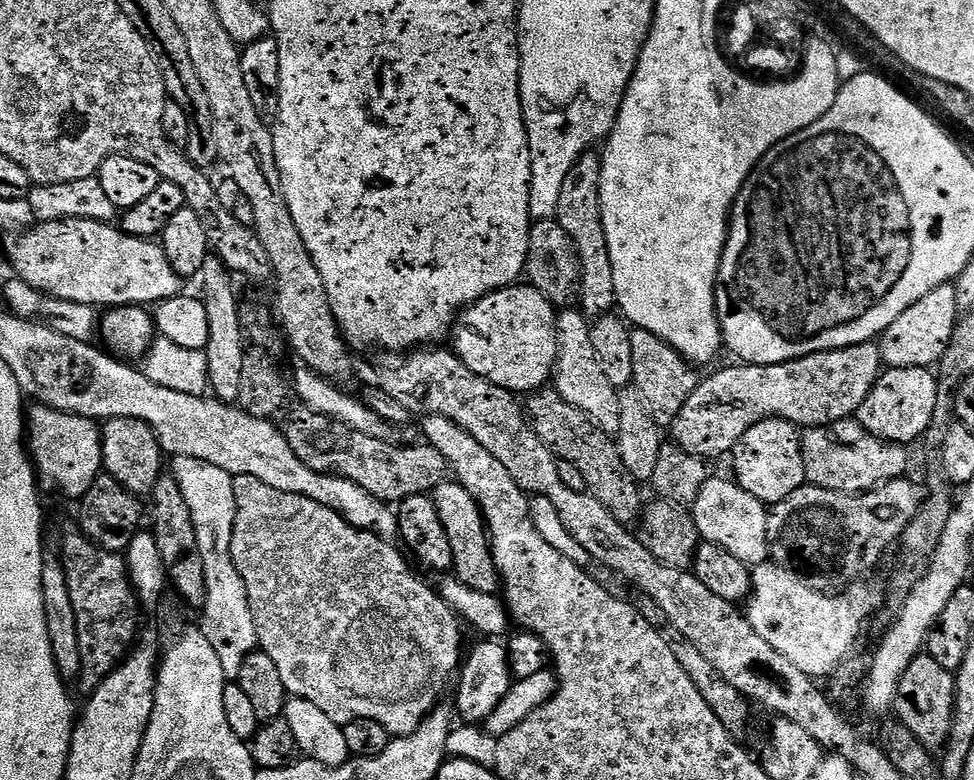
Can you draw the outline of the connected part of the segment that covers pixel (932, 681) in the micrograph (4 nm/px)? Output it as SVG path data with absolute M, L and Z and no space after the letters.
M921 654L906 666L902 682L898 682L894 716L899 723L910 730L929 750L943 749L948 743L952 729L952 715L956 709L956 677L951 672L942 670L934 658Z

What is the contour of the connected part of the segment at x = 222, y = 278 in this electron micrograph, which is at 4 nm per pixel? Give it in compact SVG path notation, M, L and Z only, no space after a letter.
M209 254L204 263L204 269L200 271L199 283L204 283L202 299L206 308L207 321L209 322L209 341L203 352L206 354L206 366L208 367L208 387L211 395L224 404L235 405L238 401L240 381L242 379L242 358L244 357L244 331L240 321L242 300L236 297L236 288L232 285L233 273L225 268L223 262L214 254Z

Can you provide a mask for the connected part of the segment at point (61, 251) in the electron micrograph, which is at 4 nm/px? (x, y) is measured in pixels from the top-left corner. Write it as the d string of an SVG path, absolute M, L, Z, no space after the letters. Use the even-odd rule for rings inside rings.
M61 219L50 220L44 223L37 223L35 226L21 231L8 244L8 260L12 263L12 268L19 279L25 280L30 287L36 288L38 291L45 293L58 300L69 300L70 302L82 302L90 304L97 310L111 310L113 308L127 308L129 306L157 306L164 300L172 299L181 295L182 278L174 270L174 266L170 266L170 258L166 258L163 248L155 239L143 240L137 236L128 236L125 232L120 231L115 223L105 222L103 220L84 220L84 219Z

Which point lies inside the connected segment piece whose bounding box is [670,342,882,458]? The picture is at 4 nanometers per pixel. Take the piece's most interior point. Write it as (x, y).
(825, 387)

